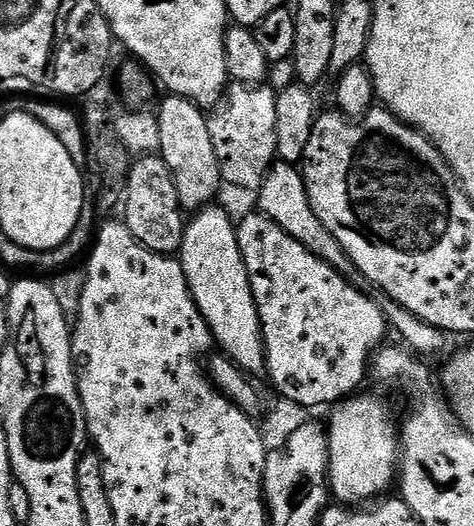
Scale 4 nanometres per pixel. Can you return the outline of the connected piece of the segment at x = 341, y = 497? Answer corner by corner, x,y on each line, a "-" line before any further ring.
361,394
342,399
332,408
333,416
327,419
329,485
332,498
341,505
365,505
384,496
399,475
398,420
393,420
392,409
379,396

